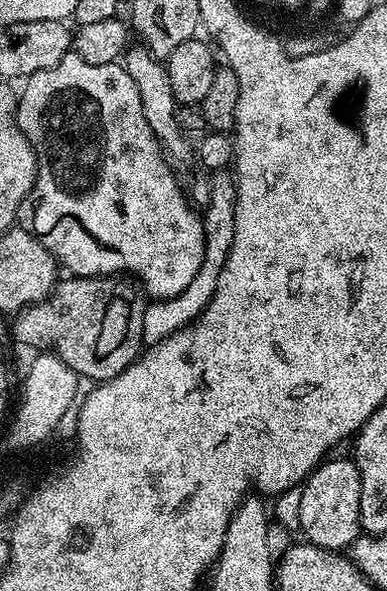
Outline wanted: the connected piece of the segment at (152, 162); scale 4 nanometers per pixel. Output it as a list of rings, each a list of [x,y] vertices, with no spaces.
[[[70,52],[54,64],[54,68],[42,68],[42,72],[34,72],[23,83],[16,103],[16,119],[23,128],[23,132],[30,140],[36,153],[36,182],[32,191],[22,200],[18,215],[19,229],[30,232],[56,257],[61,267],[68,269],[69,275],[78,278],[102,278],[105,276],[131,276],[138,280],[143,293],[152,300],[173,298],[186,292],[190,280],[198,276],[198,268],[202,268],[204,259],[204,224],[197,207],[190,201],[189,195],[184,194],[182,187],[176,183],[176,174],[173,163],[166,157],[163,146],[156,141],[150,124],[142,112],[142,100],[138,100],[138,88],[134,80],[124,71],[123,65],[111,62],[110,64],[90,64],[82,60],[75,52]]]

